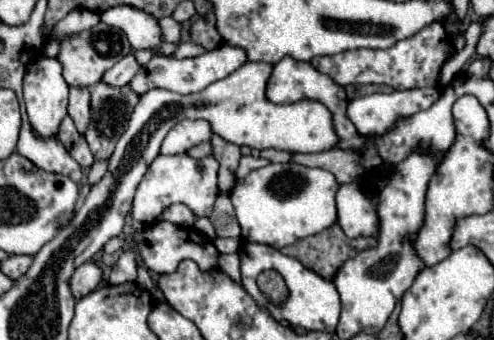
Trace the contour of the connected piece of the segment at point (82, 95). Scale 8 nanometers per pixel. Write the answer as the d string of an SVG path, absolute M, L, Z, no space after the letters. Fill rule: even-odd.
M71 88L69 90L69 116L73 118L81 136L85 136L85 128L89 124L91 106L89 106L89 90L87 88Z

